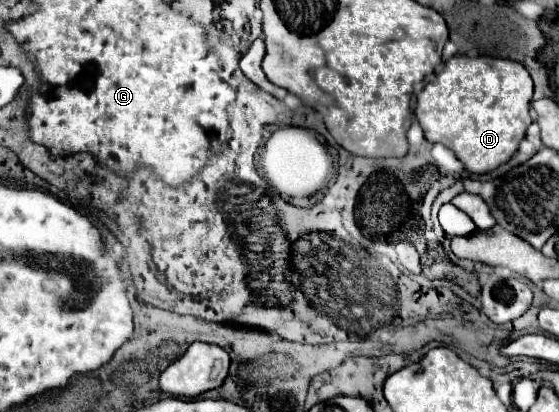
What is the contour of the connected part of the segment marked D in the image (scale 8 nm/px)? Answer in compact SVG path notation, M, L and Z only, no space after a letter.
M453 56L445 62L437 78L429 82L417 96L415 114L429 142L441 142L447 148L451 148L469 172L487 174L497 170L501 164L507 164L511 156L517 152L519 142L525 138L527 126L531 124L529 118L531 96L533 96L533 80L523 64L491 56L477 56L477 58Z

